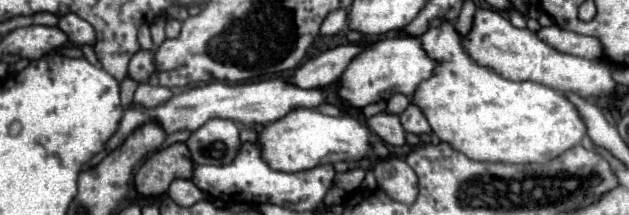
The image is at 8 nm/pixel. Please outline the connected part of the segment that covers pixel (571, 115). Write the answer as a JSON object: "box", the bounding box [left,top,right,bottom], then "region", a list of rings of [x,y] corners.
{"box":[410,22,586,164],"region":[[[454,22],[430,28],[418,40],[436,66],[432,76],[416,88],[410,102],[424,112],[432,132],[442,142],[472,160],[504,164],[546,164],[580,144],[586,134],[584,122],[562,92],[536,82],[512,82],[478,66],[462,50]]]}

